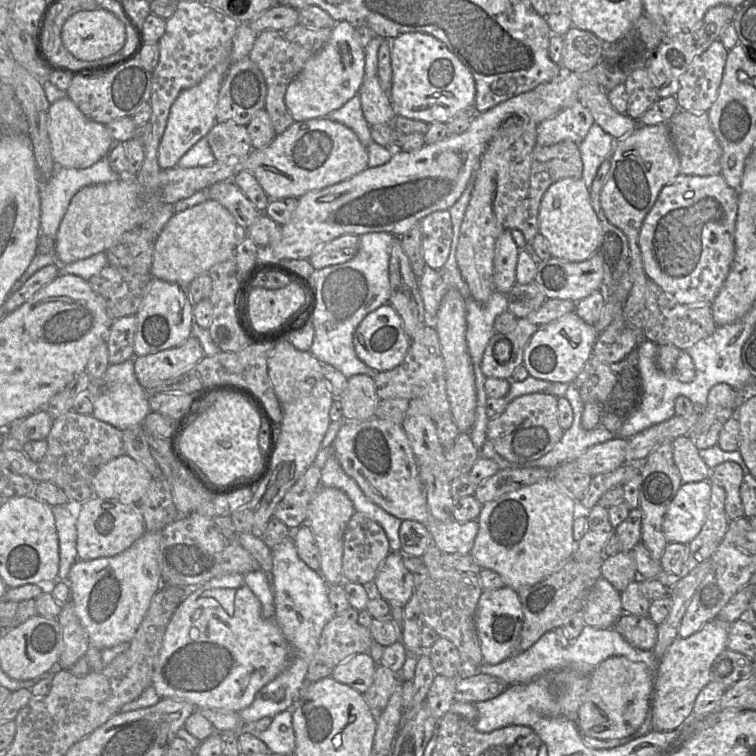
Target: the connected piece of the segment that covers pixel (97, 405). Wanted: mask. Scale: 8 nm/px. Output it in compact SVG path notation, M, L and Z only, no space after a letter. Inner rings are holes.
M135 357L120 364L110 364L101 379L91 380L88 394L93 403L92 416L124 431L130 427L142 425L146 416L151 413L149 394L139 384L134 372Z

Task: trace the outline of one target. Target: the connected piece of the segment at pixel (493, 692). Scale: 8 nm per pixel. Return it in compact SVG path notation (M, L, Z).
M478 673L469 677L457 678L455 701L477 703L500 695L508 684L501 678Z

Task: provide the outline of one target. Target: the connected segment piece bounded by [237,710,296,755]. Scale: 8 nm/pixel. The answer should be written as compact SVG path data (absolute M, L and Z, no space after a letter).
M286 710L272 718L272 723L266 731L258 731L254 725L244 725L237 734L250 732L262 740L272 753L292 755L296 747L292 719L292 711Z

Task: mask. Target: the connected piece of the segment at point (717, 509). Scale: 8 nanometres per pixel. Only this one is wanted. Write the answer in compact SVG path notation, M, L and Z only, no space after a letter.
M712 482L712 495L706 522L697 537L688 544L689 555L682 569L678 573L662 572L659 575L658 580L662 584L671 588L697 566L711 558L725 537L730 522L733 521L727 516L725 501L725 489Z

